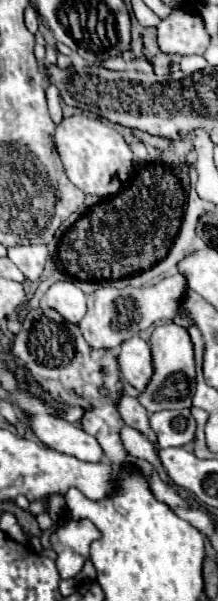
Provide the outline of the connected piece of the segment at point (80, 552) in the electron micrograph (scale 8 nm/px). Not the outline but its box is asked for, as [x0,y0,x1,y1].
[51,519,101,579]

